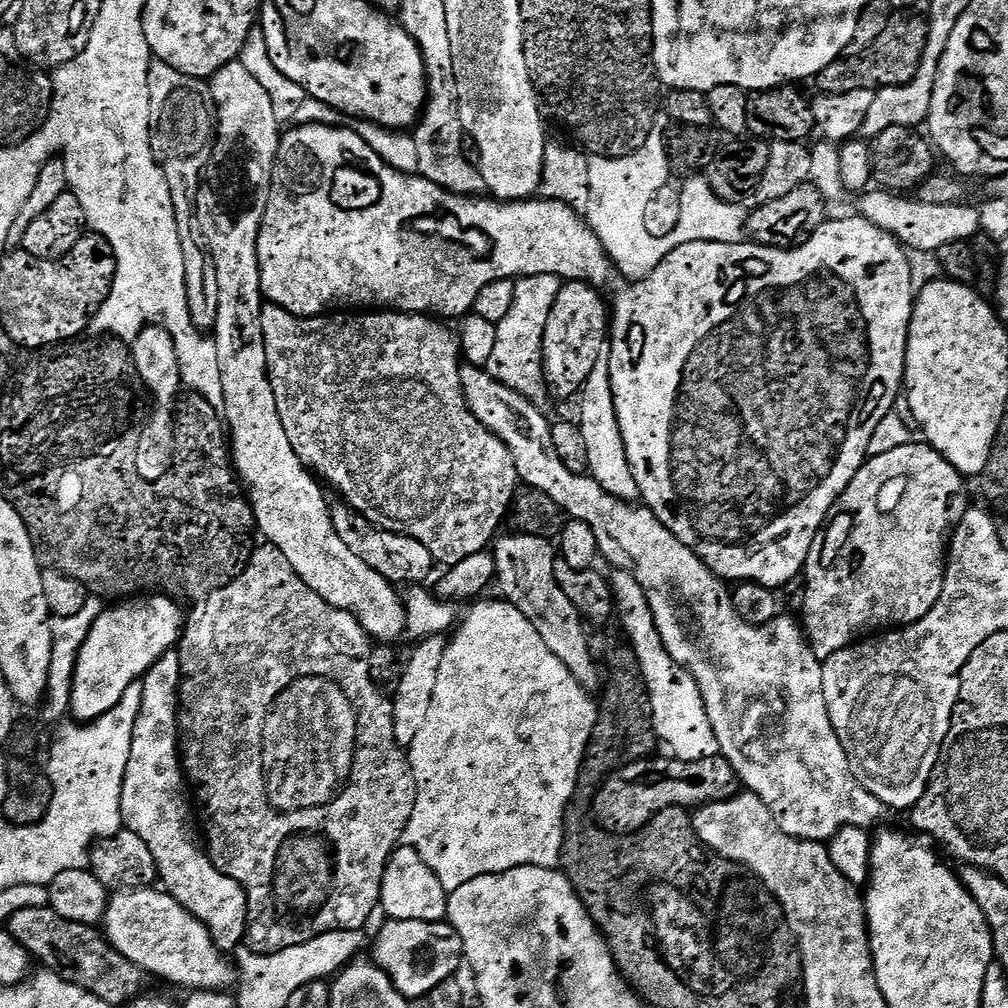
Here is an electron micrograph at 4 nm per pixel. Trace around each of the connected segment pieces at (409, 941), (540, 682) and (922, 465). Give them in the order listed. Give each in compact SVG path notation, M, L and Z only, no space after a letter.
M389 919L376 936L376 949L371 959L394 982L396 991L405 998L424 996L434 986L453 979L464 960L462 938L451 924L441 922L414 922L413 920Z
M485 599L471 605L472 613L464 620L464 628L456 632L456 656L446 654L442 658L442 666L438 670L438 684L434 686L434 698L430 702L430 714L426 714L426 726L418 730L418 738L407 745L408 765L412 767L414 782L416 783L416 801L410 822L404 828L403 843L416 852L434 870L438 882L442 882L445 892L458 890L458 886L466 886L474 878L482 878L486 874L498 874L506 870L514 870L522 866L538 866L539 868L559 869L564 854L564 815L568 812L568 803L573 803L575 786L579 780L579 768L582 766L587 746L584 741L589 739L588 731L592 727L593 693L583 688L558 662L554 654L542 642L542 634L534 630L534 626L512 604L503 599Z
M913 442L891 450L888 454L881 454L878 457L865 460L864 465L858 470L858 474L850 482L850 486L836 499L836 504L831 510L830 519L822 529L822 534L814 538L812 549L808 555L808 563L805 564L802 573L802 580L808 583L804 588L802 627L807 635L808 645L812 647L814 654L821 662L838 654L838 650L851 648L853 644L857 643L861 634L868 634L873 630L884 630L889 626L916 624L922 618L926 618L926 614L930 614L930 610L934 610L934 602L938 602L944 585L945 548L949 543L950 533L970 507L968 496L964 493L964 484L966 484L965 477L961 476L958 470L954 470L954 466L950 466L950 462L946 462L943 454L935 452L931 444L927 442Z

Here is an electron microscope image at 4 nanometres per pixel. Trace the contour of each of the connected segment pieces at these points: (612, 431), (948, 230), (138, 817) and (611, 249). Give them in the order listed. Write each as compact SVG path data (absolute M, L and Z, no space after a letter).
M607 351L599 355L580 391L580 420L578 427L586 441L589 473L607 493L632 502L639 497L637 482L626 458L625 444L622 442L621 428L618 426L617 412L614 410L613 388L610 382L610 364Z
M872 189L865 191L860 196L863 197L857 208L859 215L872 225L878 226L882 231L892 234L908 250L935 253L945 244L971 241L980 232L980 209L975 205L970 206L971 203L943 203L942 206L939 206L934 203L922 203L916 198L908 200L909 197L887 189Z
M179 651L162 654L162 658L154 662L152 669L142 678L138 695L142 698L142 706L134 722L130 762L126 762L126 778L122 782L124 828L138 834L138 838L150 846L156 871L162 884L164 880L163 887L168 895L206 925L221 952L235 953L246 940L248 903L242 885L214 866L198 839L197 829L196 832L192 829L192 812L188 809L190 796L186 791L178 743Z
M653 130L638 150L626 150L626 154L598 154L589 157L590 201L584 217L594 229L613 267L635 282L644 279L669 256L668 246L648 234L645 211L658 190L669 185L672 178L671 164L665 133Z

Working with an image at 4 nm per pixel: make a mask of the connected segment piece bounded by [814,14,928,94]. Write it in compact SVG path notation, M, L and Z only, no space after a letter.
M916 14L892 15L886 22L886 30L882 30L882 34L878 34L872 44L856 54L860 56L849 55L847 58L835 60L830 67L822 70L814 80L814 84L820 87L819 91L824 94L850 94L854 90L876 92L881 88L909 84L922 62L928 37L927 19L923 15L912 15Z

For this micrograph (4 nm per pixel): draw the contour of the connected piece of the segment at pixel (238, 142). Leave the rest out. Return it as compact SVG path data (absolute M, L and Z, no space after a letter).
M239 62L222 66L222 70L211 76L210 103L214 109L214 143L212 158L202 180L203 187L209 188L208 212L197 211L196 222L208 249L211 275L216 278L218 318L214 339L218 350L218 370L222 370L222 420L230 437L230 460L234 465L235 475L252 506L259 535L261 532L267 543L286 554L286 562L294 566L298 578L302 578L302 582L306 582L306 586L310 586L310 590L317 592L330 606L345 608L347 612L351 612L373 641L396 642L392 640L398 639L400 635L403 637L406 632L405 601L401 596L399 598L397 589L385 576L366 566L366 562L362 562L362 558L358 558L350 550L350 546L346 546L346 542L338 538L332 525L329 501L324 501L317 477L305 468L298 454L294 454L290 438L286 438L286 426L282 426L282 418L274 402L272 379L268 377L266 342L262 338L260 321L262 293L258 234L272 189L272 168L280 149L282 124L275 120L270 94L262 90L262 84L254 78L254 74L250 74L250 70L246 70L246 66Z

